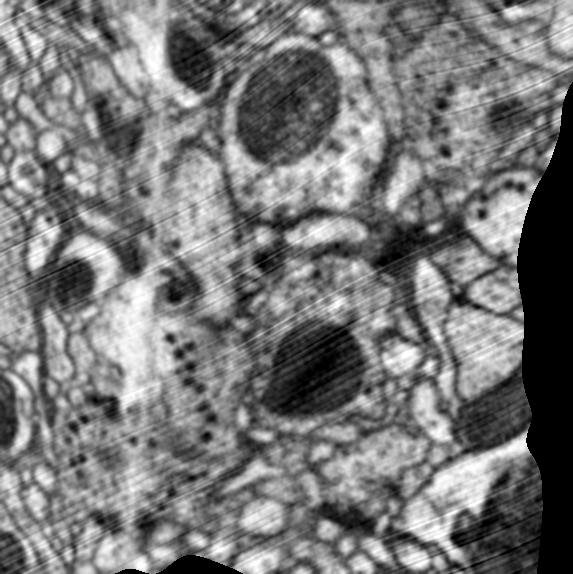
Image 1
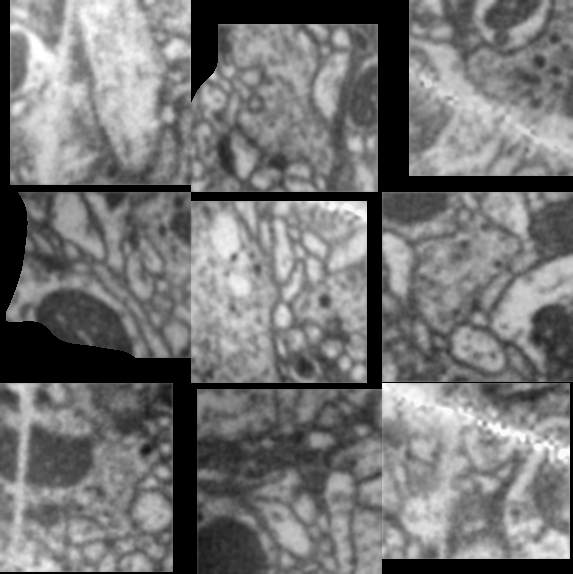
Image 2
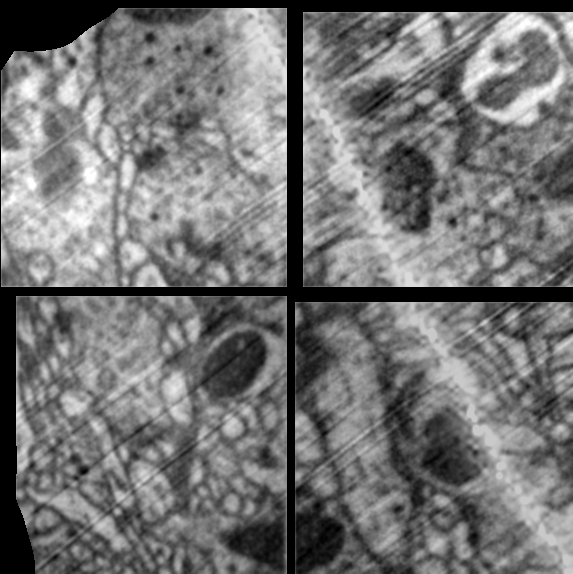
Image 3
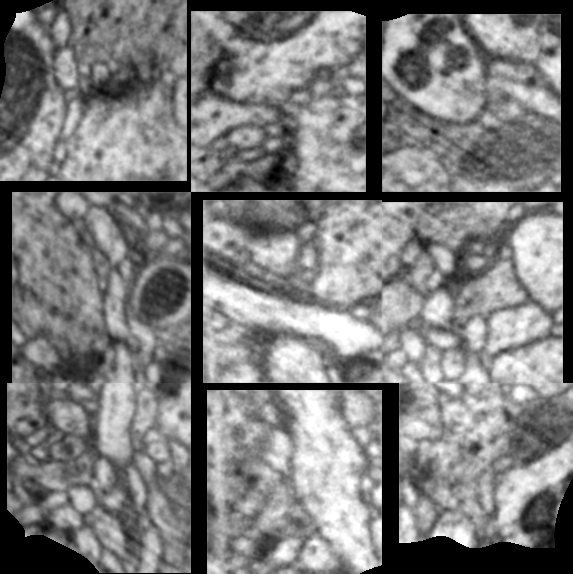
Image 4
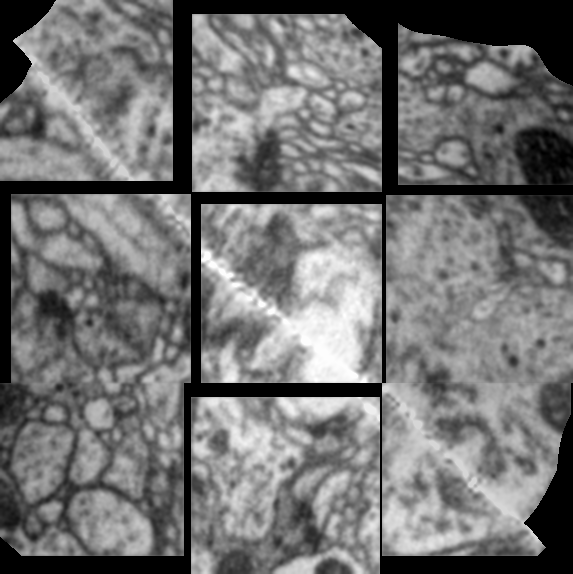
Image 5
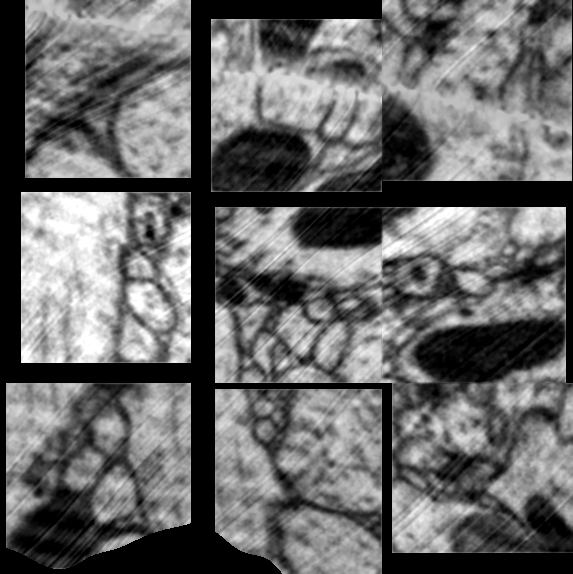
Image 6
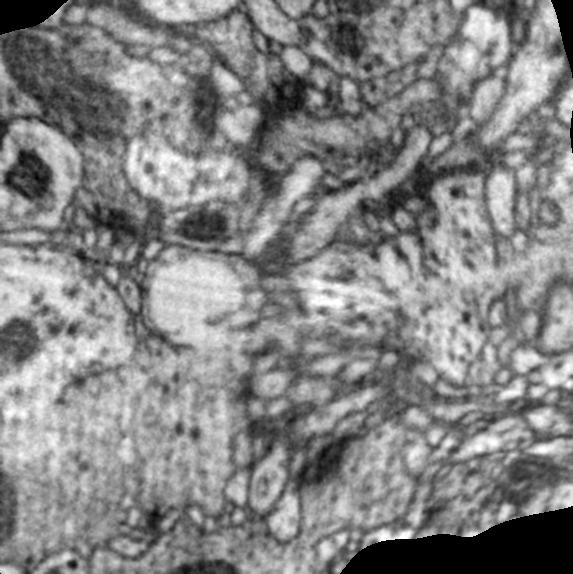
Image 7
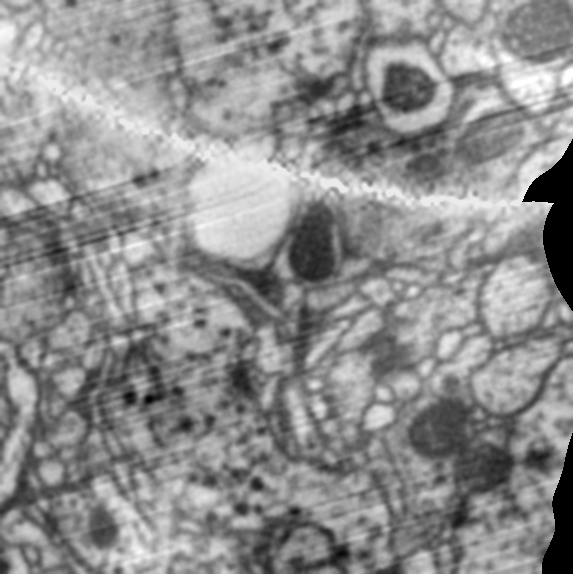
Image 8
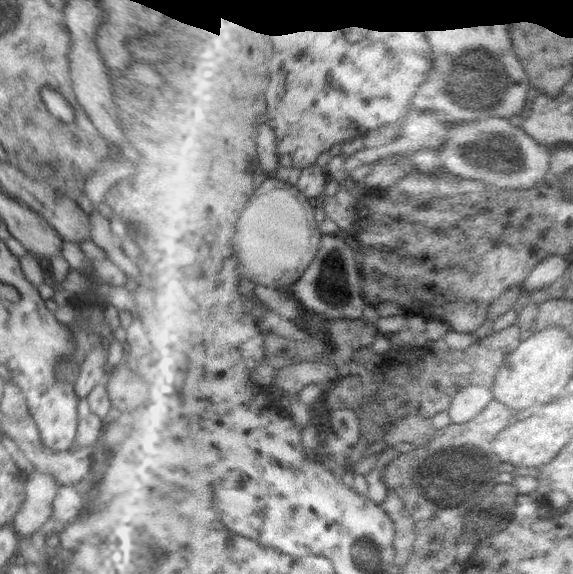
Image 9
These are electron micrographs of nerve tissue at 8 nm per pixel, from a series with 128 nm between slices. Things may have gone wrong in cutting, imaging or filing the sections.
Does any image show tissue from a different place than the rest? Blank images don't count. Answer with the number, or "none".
6

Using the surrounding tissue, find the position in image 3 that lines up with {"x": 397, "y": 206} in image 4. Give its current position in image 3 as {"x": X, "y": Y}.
{"x": 473, "y": 242}

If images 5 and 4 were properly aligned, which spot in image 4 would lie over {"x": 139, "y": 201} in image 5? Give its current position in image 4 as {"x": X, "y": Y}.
{"x": 314, "y": 464}

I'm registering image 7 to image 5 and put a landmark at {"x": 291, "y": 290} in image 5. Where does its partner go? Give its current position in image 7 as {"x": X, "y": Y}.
{"x": 255, "y": 292}

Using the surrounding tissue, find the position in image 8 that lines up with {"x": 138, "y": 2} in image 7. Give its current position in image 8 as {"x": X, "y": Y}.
{"x": 529, "y": 242}

